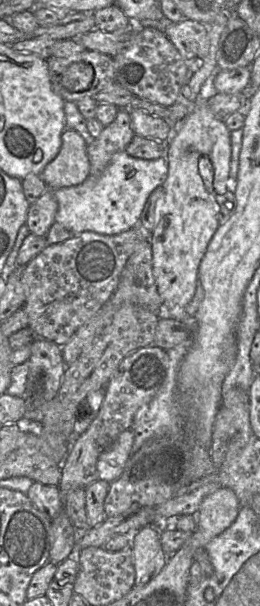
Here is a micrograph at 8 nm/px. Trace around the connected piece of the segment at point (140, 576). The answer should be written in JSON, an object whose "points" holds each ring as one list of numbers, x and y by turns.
{"points":[[155,525,139,529,132,537,135,584,145,584,163,569,168,555,161,546,159,531]]}

